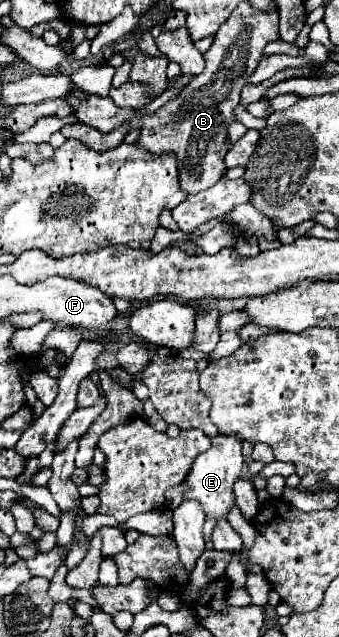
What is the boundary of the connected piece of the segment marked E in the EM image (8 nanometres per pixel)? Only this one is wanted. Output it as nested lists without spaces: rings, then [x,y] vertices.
[[[217,434],[211,438],[211,448],[197,456],[197,460],[191,466],[191,472],[187,474],[189,492],[185,492],[185,500],[197,500],[201,502],[207,516],[213,516],[215,520],[221,520],[227,516],[235,496],[233,496],[233,482],[241,476],[243,456],[241,456],[241,440],[237,436],[225,436]]]

